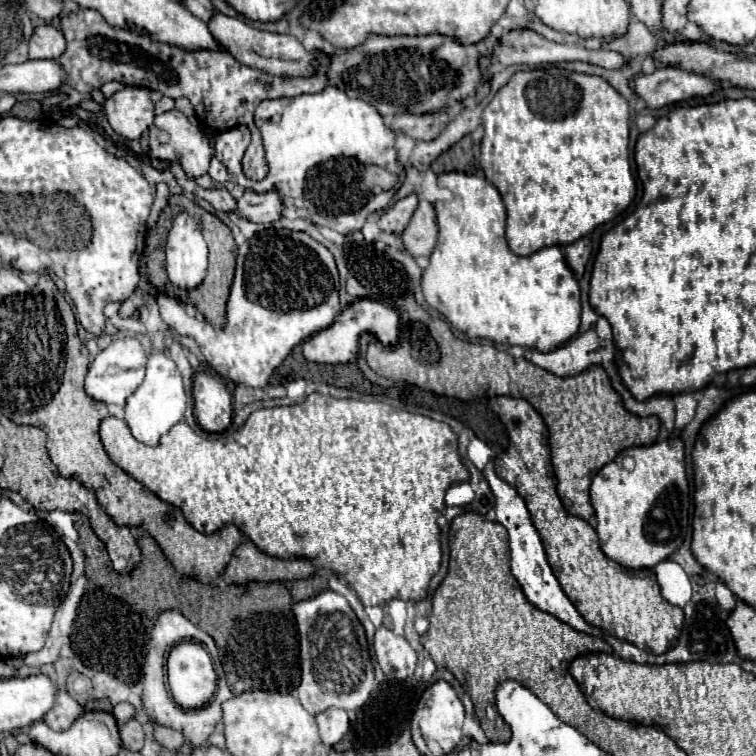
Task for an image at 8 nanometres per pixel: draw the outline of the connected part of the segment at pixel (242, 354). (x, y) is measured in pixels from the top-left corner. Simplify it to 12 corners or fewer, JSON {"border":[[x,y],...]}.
{"border":[[266,228],[238,250],[226,328],[158,294],[212,374],[264,388],[342,312],[332,252]]}

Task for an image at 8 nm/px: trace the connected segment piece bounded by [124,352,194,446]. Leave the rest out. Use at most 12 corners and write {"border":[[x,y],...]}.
{"border":[[152,352],[128,398],[126,424],[148,446],[178,422],[192,397],[166,352]]}

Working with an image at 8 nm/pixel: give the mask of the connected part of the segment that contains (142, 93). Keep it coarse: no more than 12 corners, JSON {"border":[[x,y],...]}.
{"border":[[126,86],[106,100],[114,132],[134,140],[152,124],[146,88]]}

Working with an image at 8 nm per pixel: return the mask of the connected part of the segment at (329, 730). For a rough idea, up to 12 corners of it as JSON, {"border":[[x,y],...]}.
{"border":[[340,708],[316,714],[320,740],[334,746],[348,732],[348,714]]}

